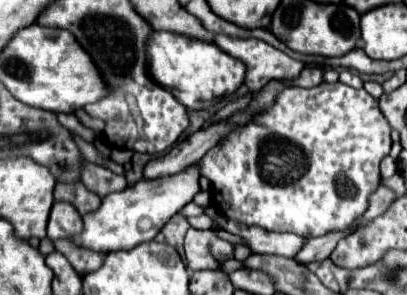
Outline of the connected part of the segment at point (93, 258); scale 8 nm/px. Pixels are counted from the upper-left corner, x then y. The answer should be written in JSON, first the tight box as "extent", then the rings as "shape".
{"extent":[53,239,106,276],"shape":[[[69,239],[55,240],[53,244],[59,252],[70,260],[70,264],[74,266],[74,270],[76,270],[80,276],[86,276],[86,274],[98,270],[98,268],[102,266],[104,258],[106,258],[106,254],[80,248]]]}

